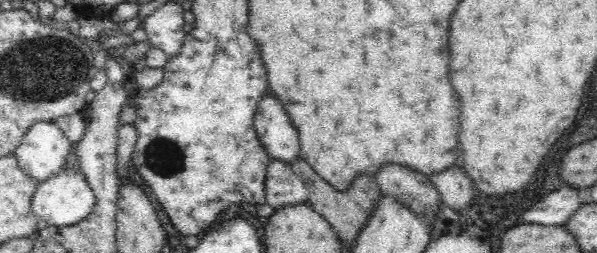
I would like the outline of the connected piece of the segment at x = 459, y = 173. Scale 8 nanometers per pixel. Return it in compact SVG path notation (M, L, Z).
M457 154L457 164L428 177L436 186L447 207L461 211L463 207L468 206L470 198L473 198L473 178L469 178L469 175L463 172L461 154Z

